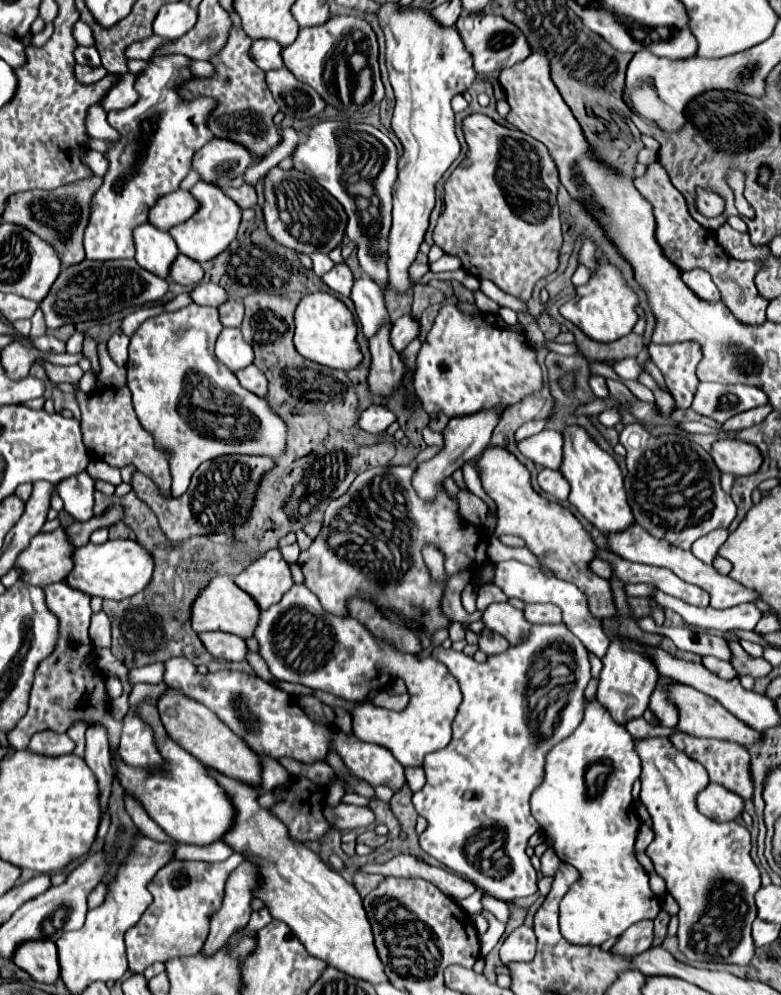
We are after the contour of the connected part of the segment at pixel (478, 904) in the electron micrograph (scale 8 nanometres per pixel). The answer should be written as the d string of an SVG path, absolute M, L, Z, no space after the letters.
M474 891L470 897L466 897L466 899L462 899L460 901L460 907L468 913L468 915L474 915L474 913L480 913L484 907L482 907L482 893L480 891Z

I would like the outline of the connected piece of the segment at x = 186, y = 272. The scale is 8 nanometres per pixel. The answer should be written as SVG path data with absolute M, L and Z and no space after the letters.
M178 255L170 267L170 273L168 273L168 279L180 283L180 285L186 285L186 287L194 287L202 281L202 267L200 263L196 263L194 259L188 259L184 255Z

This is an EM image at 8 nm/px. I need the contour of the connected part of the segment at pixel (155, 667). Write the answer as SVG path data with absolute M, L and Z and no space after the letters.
M152 663L148 667L130 669L130 683L162 683L164 663Z

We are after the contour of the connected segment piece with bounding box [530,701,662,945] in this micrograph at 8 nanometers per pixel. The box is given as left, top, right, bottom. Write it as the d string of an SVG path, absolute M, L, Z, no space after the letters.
M598 701L586 703L584 719L576 731L546 753L544 779L532 791L530 807L542 831L554 839L556 855L576 867L580 873L578 883L570 887L560 903L560 933L574 945L600 945L638 921L656 919L662 909L660 903L654 903L656 899L648 887L648 873L638 863L634 849L640 819L632 807L630 791L638 777L640 759L634 751L634 739L628 735L626 727L612 723L612 717L604 711L604 707L600 707Z

